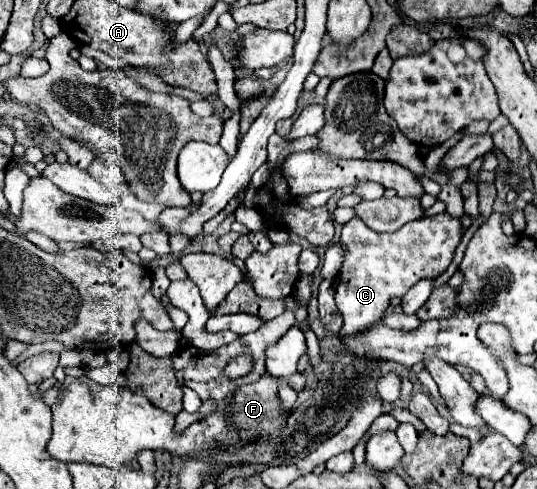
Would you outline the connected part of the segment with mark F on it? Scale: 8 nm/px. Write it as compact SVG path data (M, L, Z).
M264 373L260 381L242 385L234 391L232 403L222 413L194 421L184 431L176 431L176 417L154 407L144 395L136 395L120 385L98 385L86 376L67 377L59 389L58 401L52 405L52 439L48 453L66 463L92 463L120 469L136 463L136 455L144 449L174 453L182 459L196 457L204 451L220 447L220 443L236 445L256 437L268 439L286 427L286 409L278 395L278 379Z

